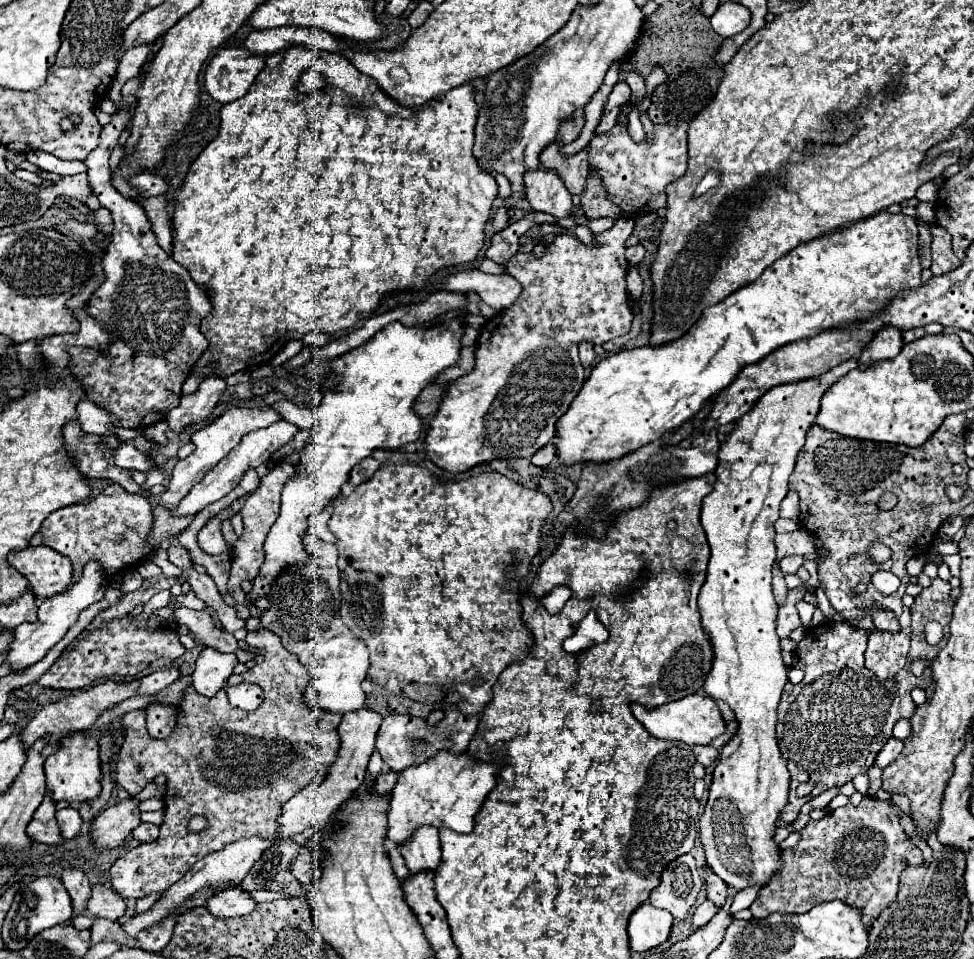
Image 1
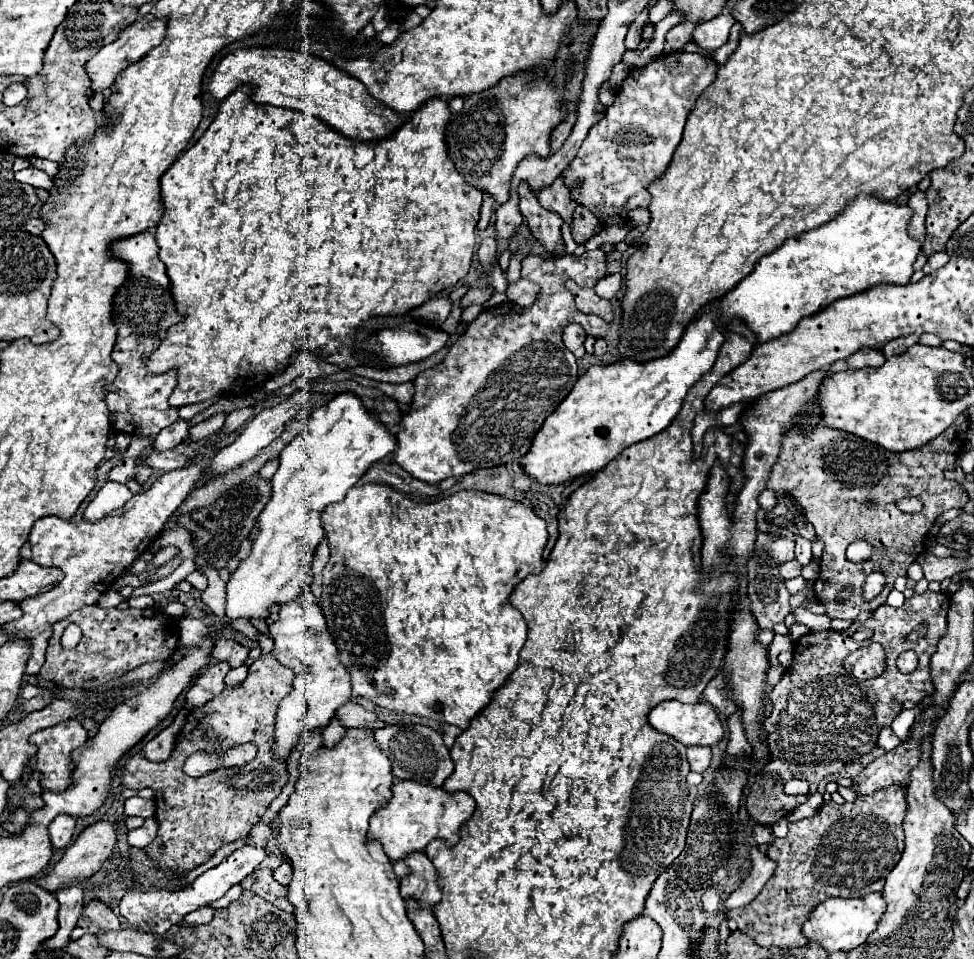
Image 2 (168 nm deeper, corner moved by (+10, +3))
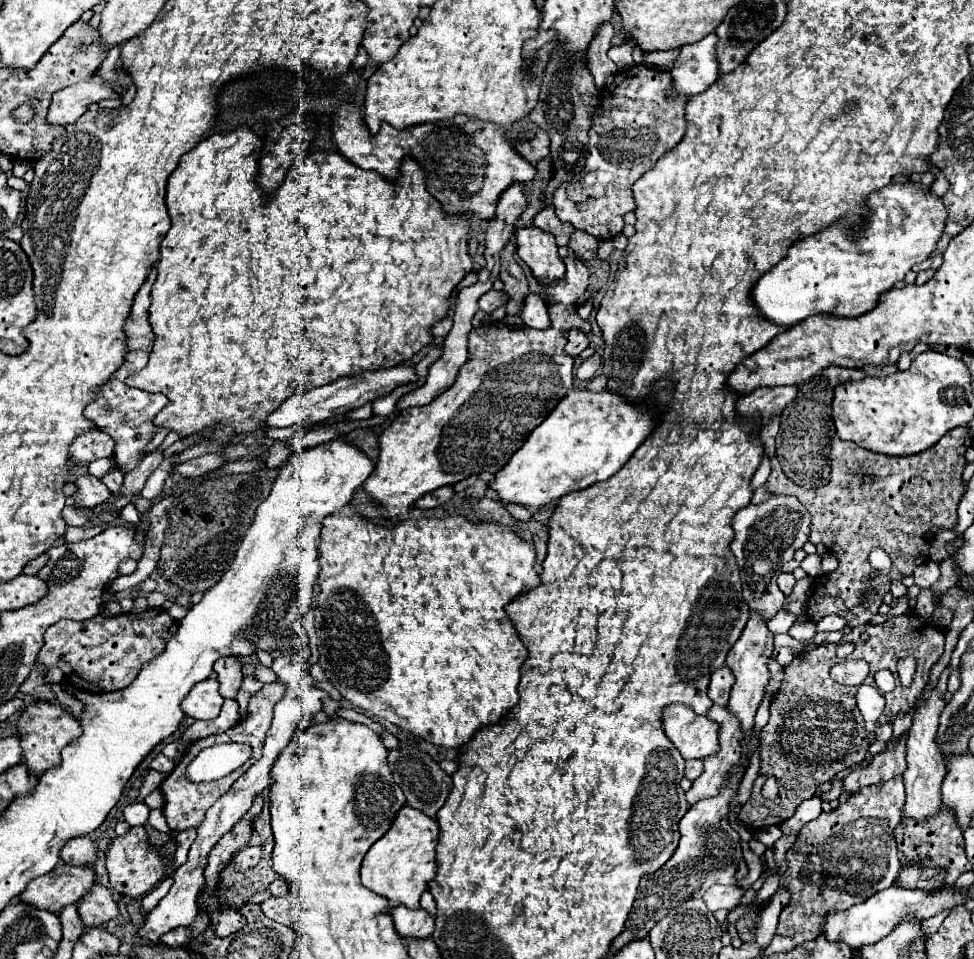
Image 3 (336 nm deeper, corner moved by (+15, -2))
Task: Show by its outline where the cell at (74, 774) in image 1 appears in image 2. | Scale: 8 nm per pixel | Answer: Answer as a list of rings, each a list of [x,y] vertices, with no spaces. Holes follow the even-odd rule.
[[[70,718],[62,724],[38,730],[30,736],[30,744],[36,746],[36,770],[40,772],[40,784],[44,790],[60,792],[70,784],[72,760],[70,752],[88,740],[84,726]]]

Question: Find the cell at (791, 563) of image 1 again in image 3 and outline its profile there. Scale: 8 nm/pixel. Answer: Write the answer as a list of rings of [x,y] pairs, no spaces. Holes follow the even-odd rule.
[[[781,573],[781,575],[777,577],[777,583],[779,583],[779,589],[781,589],[785,595],[791,595],[791,591],[793,591],[793,587],[795,587],[795,577],[793,577],[793,573]]]

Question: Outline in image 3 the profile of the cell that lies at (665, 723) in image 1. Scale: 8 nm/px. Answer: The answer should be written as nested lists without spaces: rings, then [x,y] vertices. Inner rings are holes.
[[[681,703],[667,705],[661,713],[661,723],[683,759],[705,759],[719,749],[719,725]]]

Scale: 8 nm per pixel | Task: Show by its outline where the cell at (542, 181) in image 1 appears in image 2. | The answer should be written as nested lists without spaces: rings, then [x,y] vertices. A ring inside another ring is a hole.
[[[520,184],[518,194],[520,194],[520,212],[526,218],[532,236],[550,254],[562,254],[564,252],[564,240],[560,236],[560,226],[564,224],[562,218],[556,212],[544,210],[528,184]]]

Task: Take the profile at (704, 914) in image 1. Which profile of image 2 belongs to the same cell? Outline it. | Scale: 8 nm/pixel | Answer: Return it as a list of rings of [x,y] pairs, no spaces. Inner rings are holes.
[[[716,886],[708,888],[708,890],[702,894],[702,908],[704,908],[708,914],[716,912],[716,910],[720,908],[720,902],[722,902],[722,890],[716,888]]]

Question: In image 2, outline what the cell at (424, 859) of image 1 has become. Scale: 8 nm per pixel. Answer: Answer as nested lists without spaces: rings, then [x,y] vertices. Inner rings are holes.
[[[410,854],[406,858],[406,864],[410,866],[412,874],[400,880],[400,896],[404,900],[418,900],[420,906],[424,908],[434,908],[442,894],[438,892],[438,872],[432,866],[432,862],[426,858],[426,854]]]

